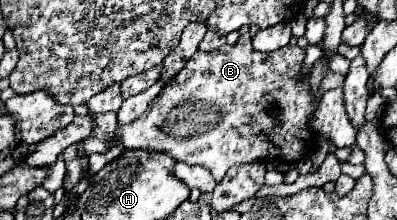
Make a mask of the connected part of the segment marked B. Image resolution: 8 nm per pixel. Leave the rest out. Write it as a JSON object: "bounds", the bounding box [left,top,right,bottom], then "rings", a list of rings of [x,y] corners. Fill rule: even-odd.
{"bounds":[78,34,316,182],"rings":[[[242,34],[234,44],[224,44],[212,52],[196,52],[180,74],[164,86],[164,90],[152,100],[148,110],[130,124],[118,124],[112,138],[96,138],[88,136],[78,142],[78,154],[90,156],[94,152],[104,154],[116,142],[122,142],[124,148],[148,148],[162,150],[172,154],[172,158],[182,160],[186,164],[204,166],[210,170],[216,182],[220,182],[230,166],[248,164],[254,160],[286,160],[298,162],[300,158],[310,154],[310,146],[314,142],[314,134],[310,132],[310,116],[316,110],[312,106],[314,96],[308,92],[308,80],[302,86],[294,86],[294,74],[302,66],[304,50],[300,46],[284,46],[274,52],[256,52],[250,42],[250,34]],[[266,106],[278,106],[278,122],[270,118]]]}

